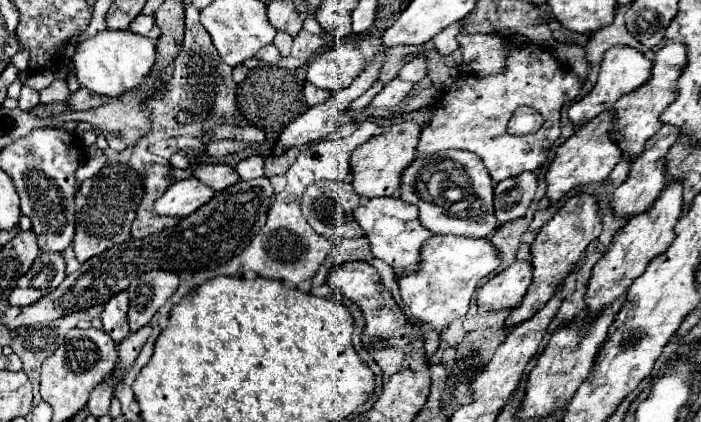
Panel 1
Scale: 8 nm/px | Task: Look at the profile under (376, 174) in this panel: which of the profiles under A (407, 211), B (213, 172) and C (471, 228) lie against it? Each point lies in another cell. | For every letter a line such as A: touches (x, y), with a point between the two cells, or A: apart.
A: touches (379, 196)
B: apart
C: touches (402, 175)

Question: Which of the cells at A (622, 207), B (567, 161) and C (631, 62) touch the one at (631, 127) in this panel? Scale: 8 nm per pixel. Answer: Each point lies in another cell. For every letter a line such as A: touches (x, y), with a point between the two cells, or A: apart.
A: touches (646, 143)
B: touches (610, 135)
C: touches (636, 89)

